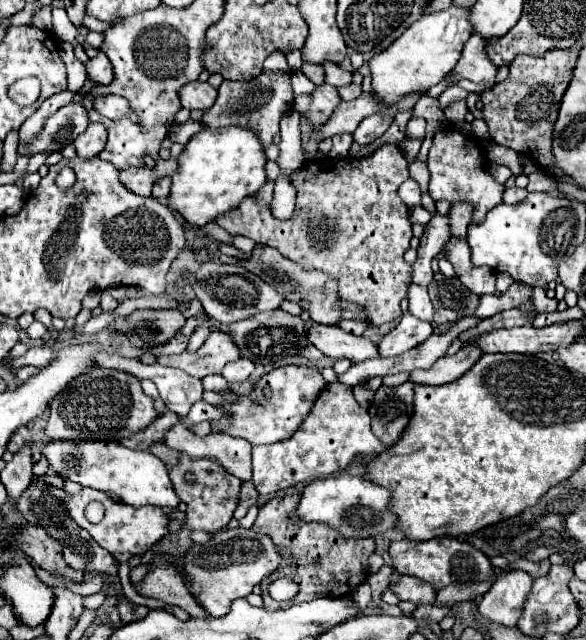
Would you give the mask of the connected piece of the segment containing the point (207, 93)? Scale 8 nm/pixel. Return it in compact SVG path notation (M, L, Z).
M193 81L193 83L187 83L183 89L181 89L181 105L185 109L201 109L201 111L207 111L213 107L213 103L217 101L217 89L213 89L209 83L201 83L201 81Z

